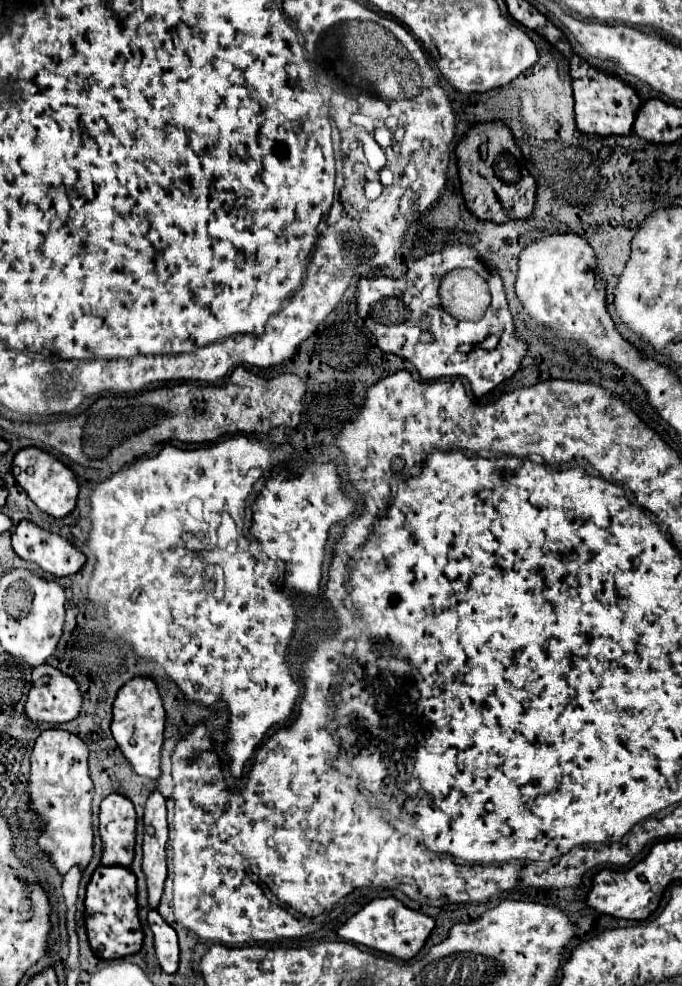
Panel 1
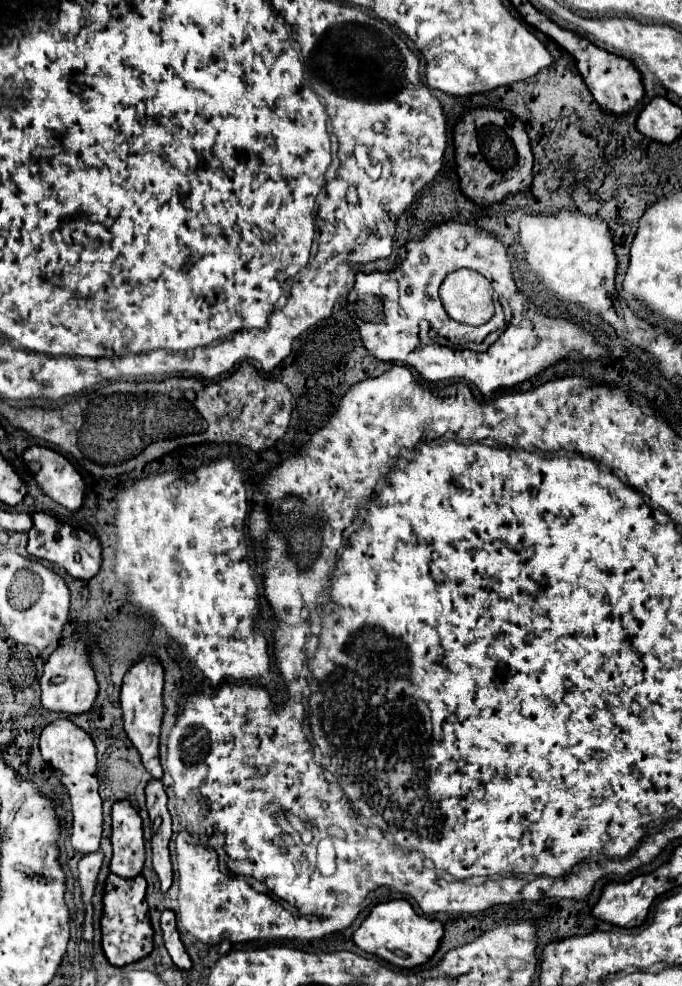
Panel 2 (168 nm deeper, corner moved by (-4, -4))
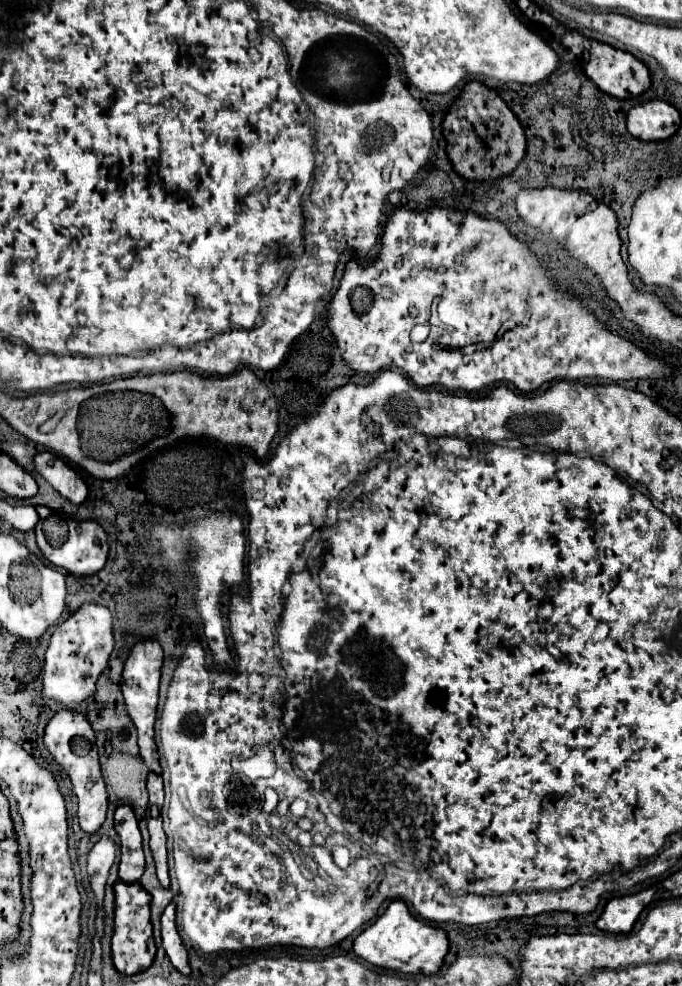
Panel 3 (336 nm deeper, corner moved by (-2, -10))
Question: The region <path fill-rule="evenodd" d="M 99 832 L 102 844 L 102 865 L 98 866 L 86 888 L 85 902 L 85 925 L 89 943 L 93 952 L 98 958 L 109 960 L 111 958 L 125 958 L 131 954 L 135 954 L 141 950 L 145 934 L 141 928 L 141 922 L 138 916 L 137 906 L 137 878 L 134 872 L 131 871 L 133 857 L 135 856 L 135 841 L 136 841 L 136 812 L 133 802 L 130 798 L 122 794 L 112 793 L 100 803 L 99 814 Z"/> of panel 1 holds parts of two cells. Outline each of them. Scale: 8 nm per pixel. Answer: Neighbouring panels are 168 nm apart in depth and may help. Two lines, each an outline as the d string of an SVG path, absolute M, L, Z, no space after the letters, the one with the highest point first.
M112 793L100 803L102 865L130 868L135 856L136 812L130 798Z
M100 865L94 870L86 888L85 925L89 943L98 958L125 958L141 950L145 934L137 906L137 878L131 868Z

